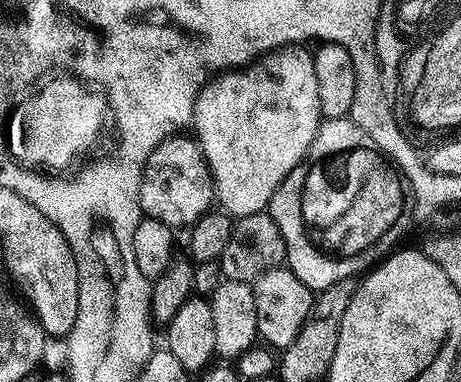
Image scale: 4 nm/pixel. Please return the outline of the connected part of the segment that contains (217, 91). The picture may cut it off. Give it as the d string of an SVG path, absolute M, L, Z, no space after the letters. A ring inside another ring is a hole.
M304 46L277 48L259 57L258 62L219 73L200 89L190 128L212 172L219 207L233 218L265 211L274 198L274 190L306 158L318 134L322 123L318 74L314 74L314 55L308 50Z

